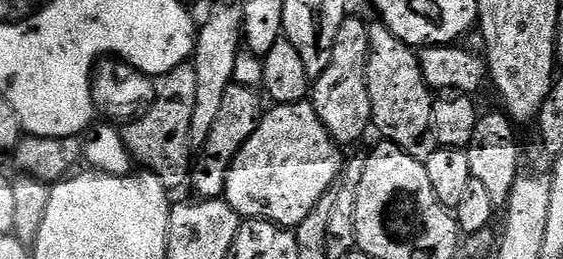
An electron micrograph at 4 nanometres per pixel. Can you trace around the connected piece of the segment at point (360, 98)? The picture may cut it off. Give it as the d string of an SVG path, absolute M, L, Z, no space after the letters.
M347 16L336 32L332 60L328 68L312 82L312 101L324 128L343 148L358 142L372 126L372 100L368 96L366 65L370 59L370 26L354 16Z

